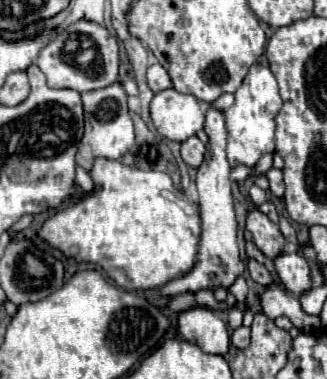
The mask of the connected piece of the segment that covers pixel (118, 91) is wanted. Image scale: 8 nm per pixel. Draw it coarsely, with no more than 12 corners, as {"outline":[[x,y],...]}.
{"outline":[[118,81],[82,93],[86,129],[76,163],[118,161],[134,145]]}

